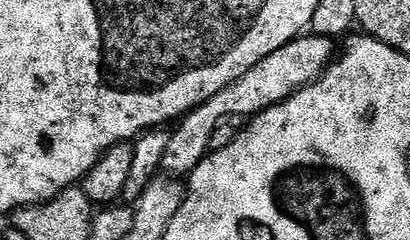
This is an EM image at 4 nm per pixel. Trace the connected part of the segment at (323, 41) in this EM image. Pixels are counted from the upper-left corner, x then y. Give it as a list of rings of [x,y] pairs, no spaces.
[[[301,34],[286,46],[274,50],[270,58],[262,58],[258,66],[246,70],[242,78],[238,78],[233,84],[214,94],[214,98],[195,108],[175,125],[176,133],[173,131],[168,137],[169,144],[163,169],[176,176],[190,174],[208,155],[210,151],[208,143],[218,122],[222,122],[227,116],[245,118],[257,116],[259,112],[278,106],[283,100],[289,100],[295,92],[314,83],[334,59],[332,44],[333,41],[326,36]]]

